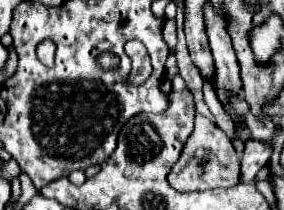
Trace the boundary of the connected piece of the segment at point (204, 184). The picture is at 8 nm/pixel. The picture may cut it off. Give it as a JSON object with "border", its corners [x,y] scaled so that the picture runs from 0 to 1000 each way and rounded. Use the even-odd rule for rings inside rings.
{"border":[[[687,552],[687,619],[658,657],[630,762],[609,781],[588,829],[595,876],[623,914],[687,914],[687,905],[743,905],[743,895],[806,895],[842,876],[842,743],[827,733],[806,657],[722,552]]]}

